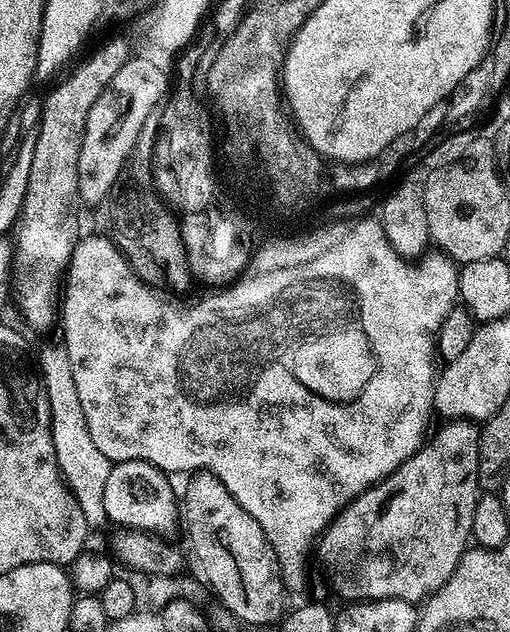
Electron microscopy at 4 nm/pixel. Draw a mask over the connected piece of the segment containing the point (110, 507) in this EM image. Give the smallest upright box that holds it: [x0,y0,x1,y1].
[103,460,179,532]

